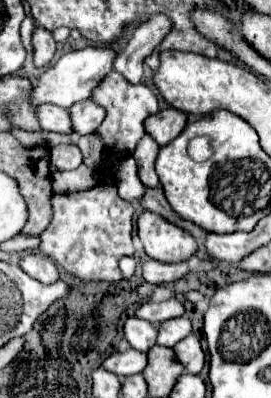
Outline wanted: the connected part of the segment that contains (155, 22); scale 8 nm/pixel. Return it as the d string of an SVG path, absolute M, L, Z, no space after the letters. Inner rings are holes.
M151 18L141 24L131 36L127 48L115 58L113 68L131 84L139 84L143 74L143 60L153 52L161 38L169 32L169 18Z

